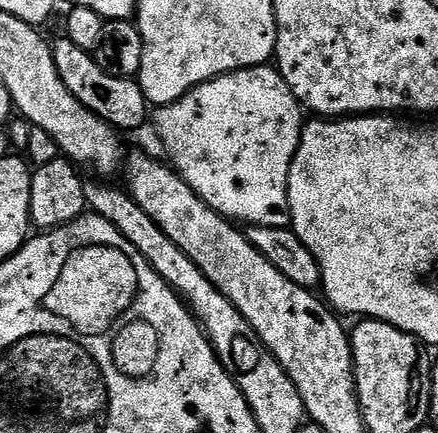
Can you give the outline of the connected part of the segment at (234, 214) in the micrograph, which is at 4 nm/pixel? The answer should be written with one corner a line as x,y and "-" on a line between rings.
276,67
244,68
217,76
195,86
183,98
160,105
156,112
157,136
169,155
168,163
207,207
241,226
290,227
289,171
295,150
299,150
303,109

